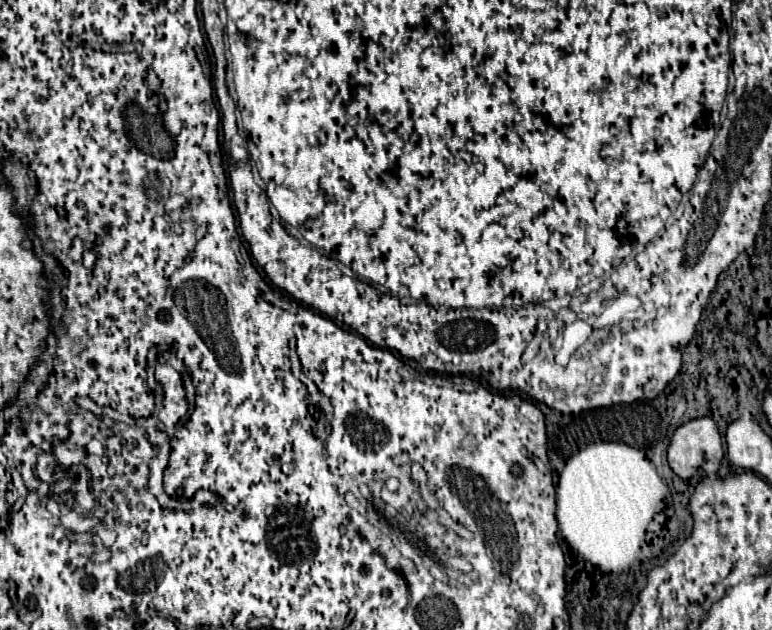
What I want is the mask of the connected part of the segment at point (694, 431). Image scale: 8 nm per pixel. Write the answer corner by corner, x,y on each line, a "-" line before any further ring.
702,417
702,419
694,419
684,423
682,427
676,429
672,443
668,447
668,463
672,467
672,471
680,477
680,479
690,479
694,475
708,475
708,473
716,473
720,469
720,463
724,459
724,449
722,449
722,437
718,433
716,423
710,417

